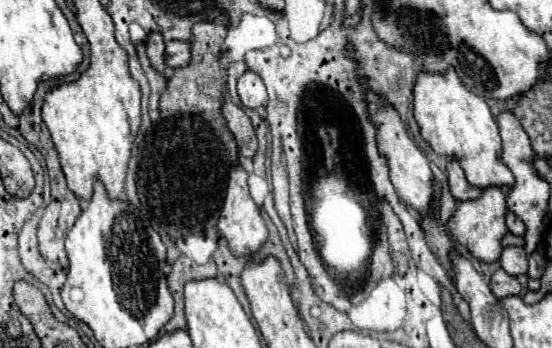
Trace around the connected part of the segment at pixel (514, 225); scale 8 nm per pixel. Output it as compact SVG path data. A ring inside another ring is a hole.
M507 212L505 224L507 224L509 232L513 232L515 236L523 236L523 234L525 234L525 224L523 224L523 222L513 214L513 212Z

